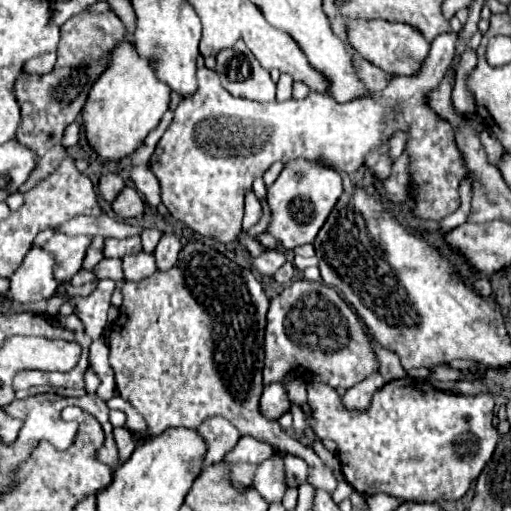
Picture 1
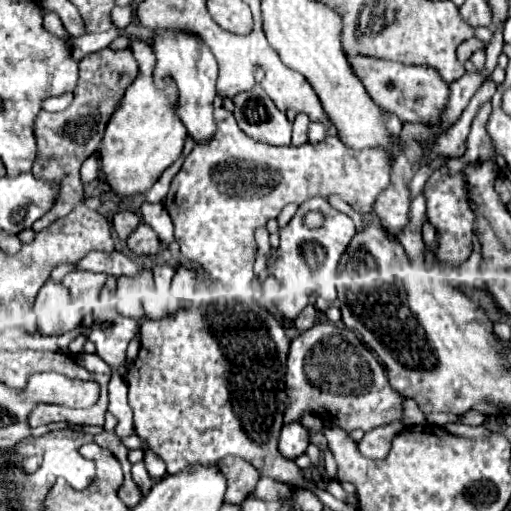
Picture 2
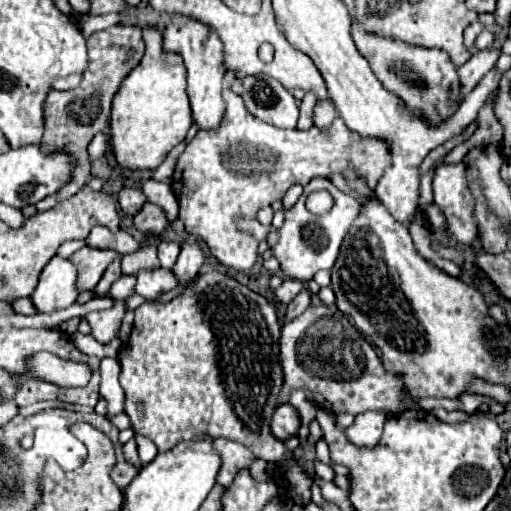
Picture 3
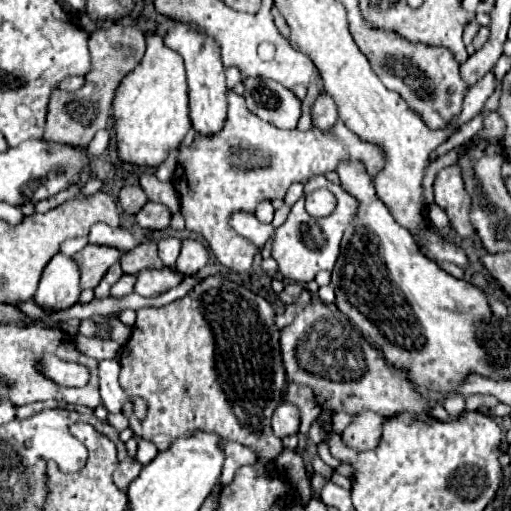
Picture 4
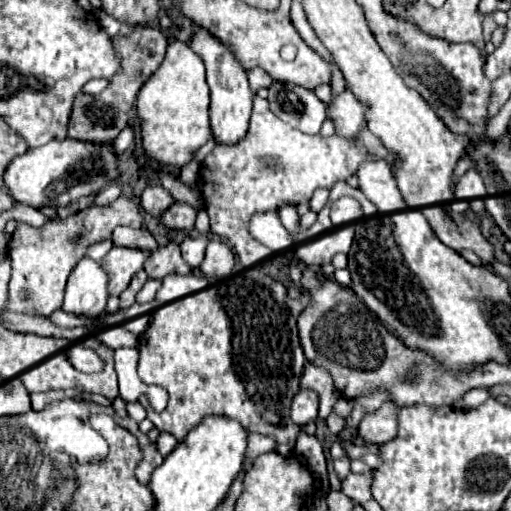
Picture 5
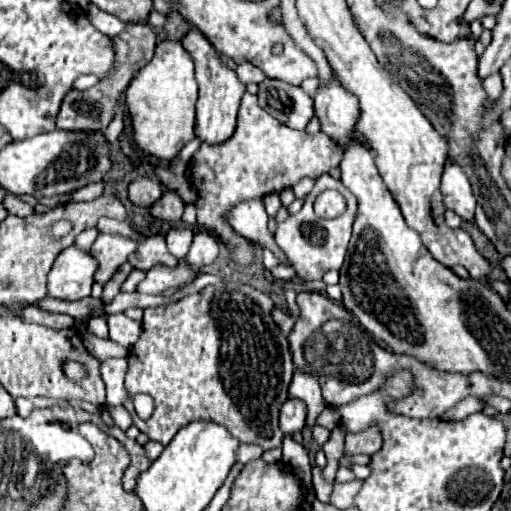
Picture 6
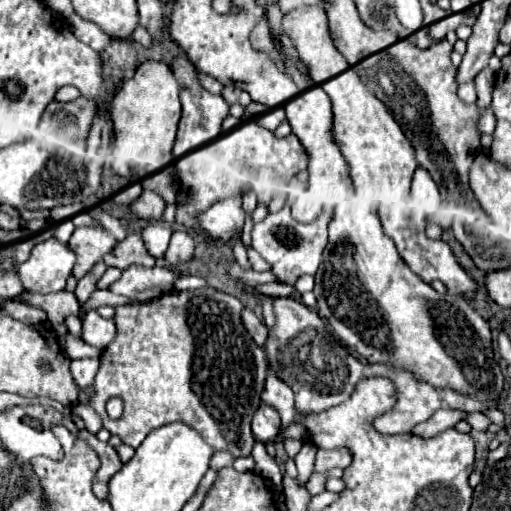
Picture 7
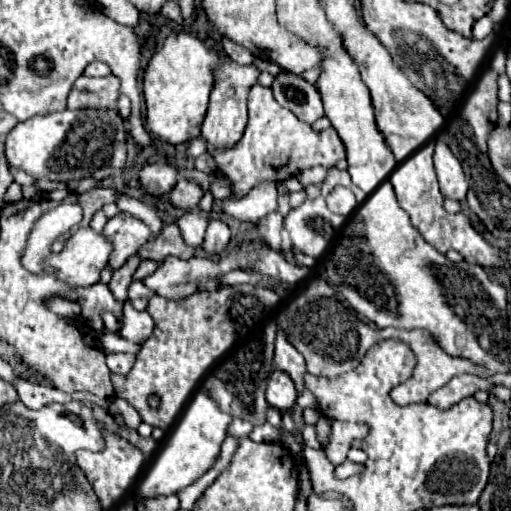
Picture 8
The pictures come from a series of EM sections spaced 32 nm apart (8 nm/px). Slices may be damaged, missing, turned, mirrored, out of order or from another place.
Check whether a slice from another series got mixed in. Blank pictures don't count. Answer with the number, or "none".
none

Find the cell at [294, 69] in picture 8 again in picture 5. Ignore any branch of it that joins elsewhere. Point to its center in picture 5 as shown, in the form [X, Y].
[254, 36]

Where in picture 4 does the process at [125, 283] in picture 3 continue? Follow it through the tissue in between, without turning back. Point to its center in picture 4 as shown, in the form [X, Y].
[124, 287]

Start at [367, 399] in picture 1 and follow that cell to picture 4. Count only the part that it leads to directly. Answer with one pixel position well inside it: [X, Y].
[364, 435]

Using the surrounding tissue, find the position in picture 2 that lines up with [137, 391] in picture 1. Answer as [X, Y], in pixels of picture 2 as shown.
[156, 430]

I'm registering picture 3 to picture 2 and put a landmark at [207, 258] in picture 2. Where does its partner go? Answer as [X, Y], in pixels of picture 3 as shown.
[211, 239]

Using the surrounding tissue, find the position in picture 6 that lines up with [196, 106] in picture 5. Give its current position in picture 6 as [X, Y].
[184, 101]

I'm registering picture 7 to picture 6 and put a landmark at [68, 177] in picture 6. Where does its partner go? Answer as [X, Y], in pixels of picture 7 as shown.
[53, 191]

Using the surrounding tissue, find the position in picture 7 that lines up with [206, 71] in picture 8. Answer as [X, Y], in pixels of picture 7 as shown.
[178, 100]

